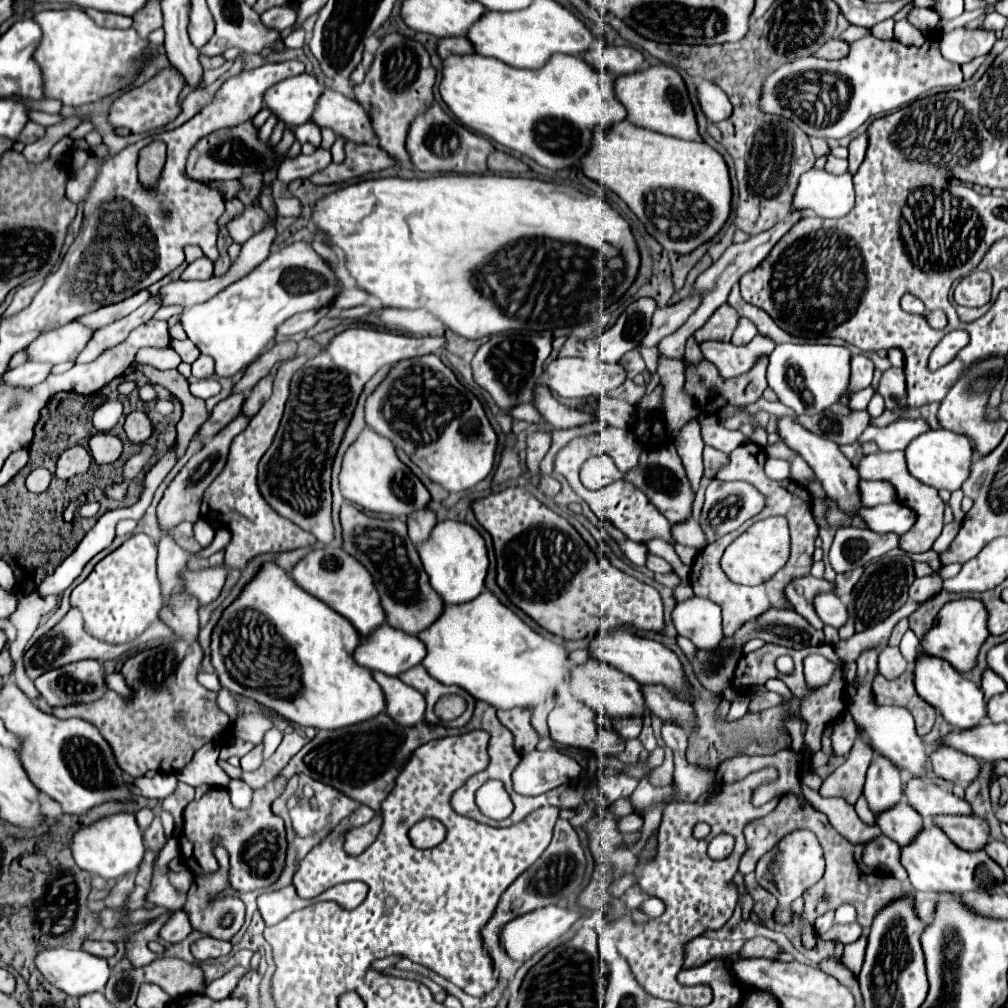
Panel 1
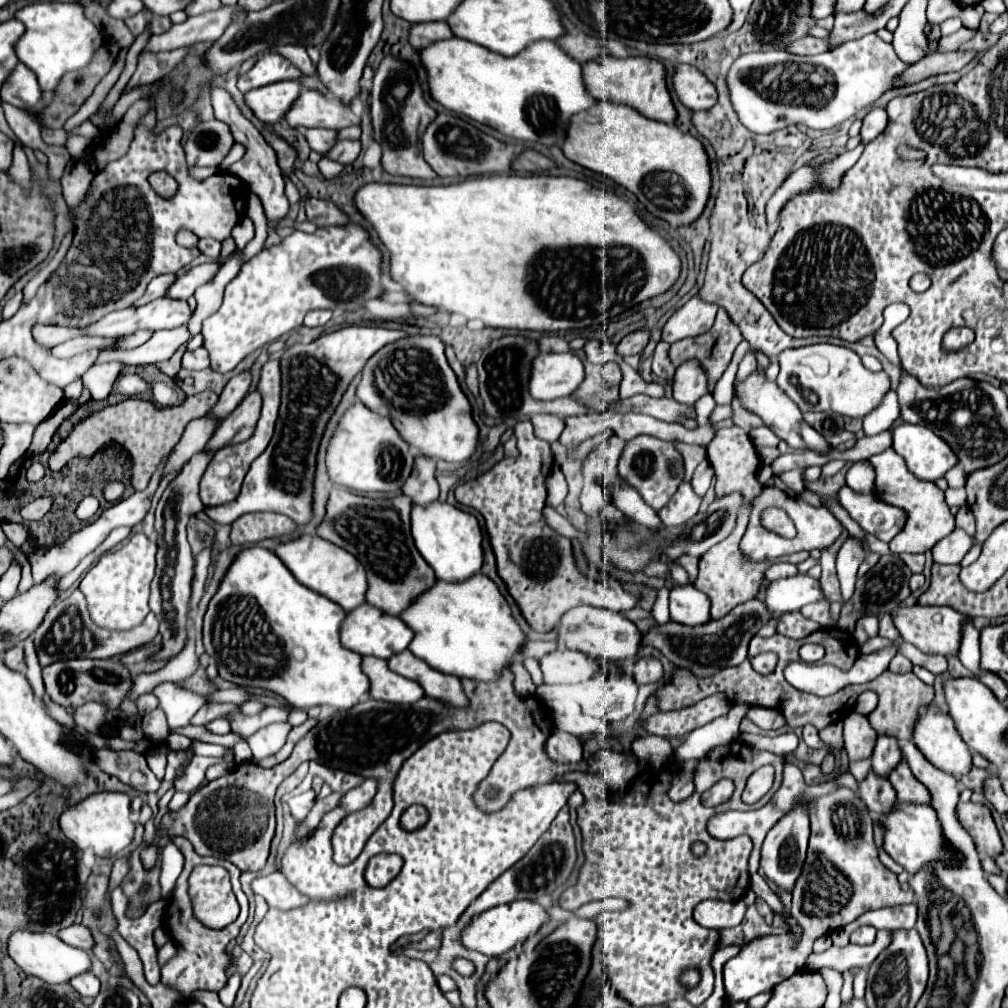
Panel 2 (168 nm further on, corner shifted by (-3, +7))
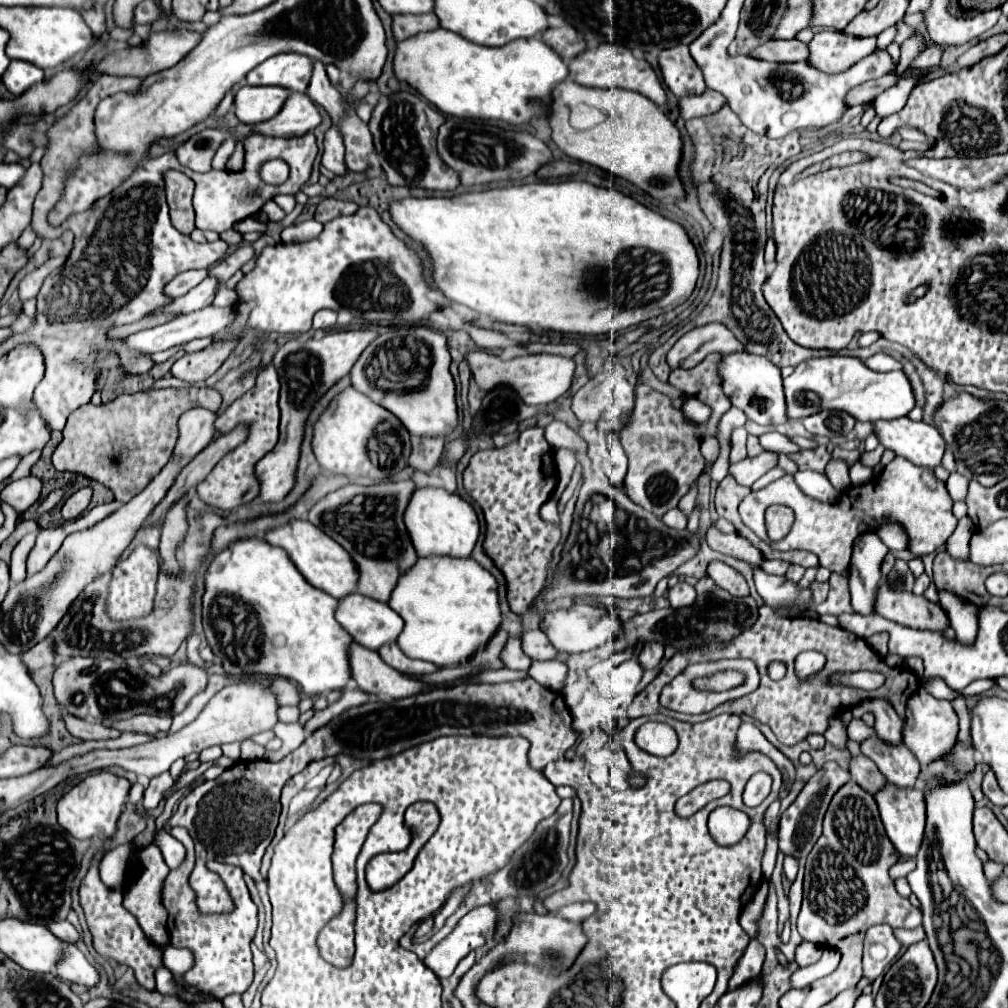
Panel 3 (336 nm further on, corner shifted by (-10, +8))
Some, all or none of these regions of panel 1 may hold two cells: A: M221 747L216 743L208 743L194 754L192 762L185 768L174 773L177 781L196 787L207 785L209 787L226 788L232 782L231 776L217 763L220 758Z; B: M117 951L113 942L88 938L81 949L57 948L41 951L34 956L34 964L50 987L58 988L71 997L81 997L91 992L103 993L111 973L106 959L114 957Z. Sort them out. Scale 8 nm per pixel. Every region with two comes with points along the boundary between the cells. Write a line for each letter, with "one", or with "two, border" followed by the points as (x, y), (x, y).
A: one
B: two, border (81, 949), (93, 954), (105, 959)

